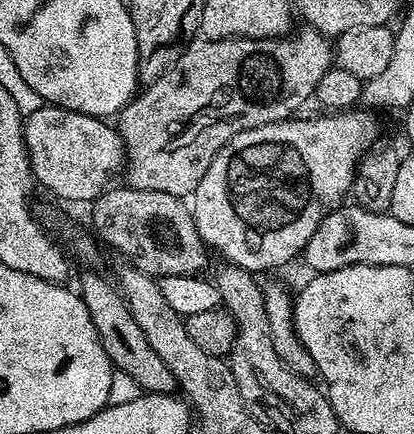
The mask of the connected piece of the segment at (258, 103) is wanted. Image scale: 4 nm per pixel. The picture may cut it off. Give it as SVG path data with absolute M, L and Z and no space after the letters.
M305 25L302 28L302 31L294 30L291 37L278 37L276 39L194 38L182 50L180 57L154 83L148 84L144 90L134 95L129 100L129 104L116 116L115 126L121 132L121 138L125 141L125 157L127 162L123 168L124 182L135 189L171 193L178 197L192 196L193 190L199 185L199 181L203 181L203 173L207 173L207 165L211 165L211 161L215 161L215 157L219 153L219 149L223 149L223 145L227 145L235 136L247 129L255 129L268 123L278 123L284 119L294 118L300 112L297 110L305 102L310 102L313 99L313 90L319 85L319 77L323 77L323 73L327 73L329 68L334 66L335 63L335 51L331 46L330 40L318 33L314 27Z

